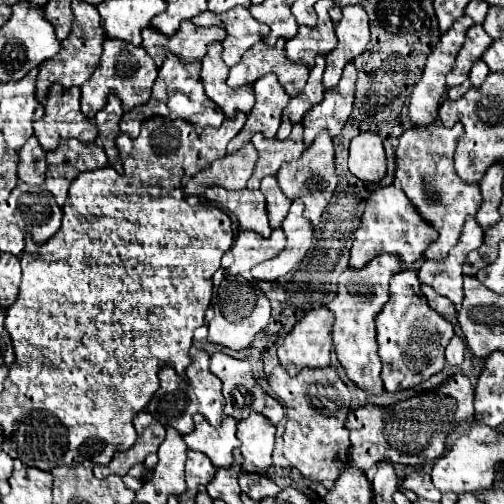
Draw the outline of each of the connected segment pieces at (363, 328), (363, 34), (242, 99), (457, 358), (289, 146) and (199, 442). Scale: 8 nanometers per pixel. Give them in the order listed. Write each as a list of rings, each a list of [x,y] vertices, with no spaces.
[[[394,253],[378,255],[374,257],[374,261],[366,263],[362,269],[348,267],[340,275],[336,297],[328,303],[328,309],[334,313],[332,337],[334,337],[336,357],[340,365],[346,369],[348,379],[370,393],[380,393],[384,389],[384,383],[380,377],[382,361],[378,357],[374,319],[388,301],[388,283],[396,271],[402,271],[402,261]]]
[[[362,5],[344,7],[344,17],[336,23],[336,37],[338,45],[334,51],[326,55],[326,71],[324,71],[324,89],[338,85],[342,77],[344,63],[354,59],[366,49],[370,41],[370,27],[368,27],[368,13]]]
[[[210,43],[206,57],[202,59],[200,81],[206,89],[206,95],[224,111],[226,117],[234,117],[236,111],[248,113],[254,105],[252,85],[242,85],[232,89],[226,85],[228,65],[222,61],[222,43]]]
[[[454,335],[446,347],[446,363],[458,367],[464,361],[464,355],[466,355],[466,345],[460,335]]]
[[[296,123],[290,137],[284,139],[284,141],[280,141],[276,137],[266,139],[262,133],[256,133],[252,137],[252,143],[258,149],[258,163],[256,163],[254,173],[252,173],[250,181],[248,181],[248,189],[254,189],[254,187],[258,189],[262,177],[278,173],[278,169],[280,169],[280,165],[284,161],[298,159],[304,153],[306,145],[302,141],[302,129],[304,127],[300,123]]]
[[[200,413],[194,415],[194,431],[184,435],[190,449],[210,457],[214,467],[230,467],[234,463],[234,449],[240,447],[236,437],[236,419],[224,417],[218,427],[210,425]]]

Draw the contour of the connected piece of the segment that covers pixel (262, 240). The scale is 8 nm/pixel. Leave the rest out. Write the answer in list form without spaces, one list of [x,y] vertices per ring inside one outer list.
[[[280,227],[274,229],[270,237],[262,237],[252,229],[240,231],[232,249],[230,249],[234,255],[234,263],[228,269],[228,273],[242,275],[244,271],[250,271],[254,265],[274,257],[284,247],[286,247],[286,235]]]

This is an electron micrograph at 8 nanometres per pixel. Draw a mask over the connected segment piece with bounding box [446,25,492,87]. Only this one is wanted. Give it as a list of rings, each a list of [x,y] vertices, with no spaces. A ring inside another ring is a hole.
[[[474,25],[468,29],[466,33],[466,41],[456,57],[456,63],[454,63],[454,69],[448,73],[446,77],[446,83],[448,87],[454,87],[454,85],[462,85],[466,83],[466,77],[472,69],[472,65],[482,57],[482,53],[490,47],[492,39],[490,35],[482,29],[482,25]]]

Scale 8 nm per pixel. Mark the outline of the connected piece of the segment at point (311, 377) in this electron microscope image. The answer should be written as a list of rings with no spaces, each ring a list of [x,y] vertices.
[[[276,365],[274,371],[268,375],[268,383],[280,403],[286,409],[286,431],[284,431],[284,455],[286,459],[308,479],[324,481],[340,477],[342,469],[348,465],[348,449],[350,449],[350,429],[346,429],[346,419],[350,413],[350,391],[336,375],[332,367],[312,369],[304,367],[298,375],[290,375],[284,365]]]

